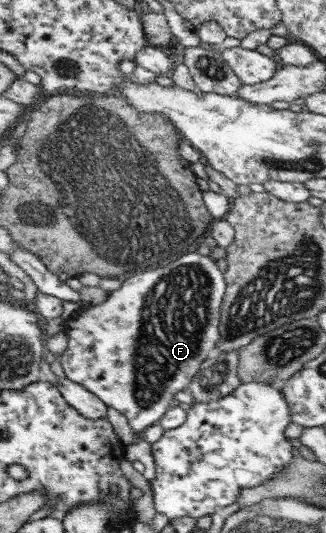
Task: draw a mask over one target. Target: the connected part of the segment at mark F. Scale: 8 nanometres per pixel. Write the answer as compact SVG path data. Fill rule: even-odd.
M193 251L164 266L141 274L125 276L118 290L101 304L92 305L65 322L67 346L59 361L67 378L82 384L103 402L128 419L135 441L140 440L149 426L159 425L163 416L176 404L175 394L186 391L202 370L203 361L217 352L222 340L219 334L221 304L225 300L225 277L210 255Z

